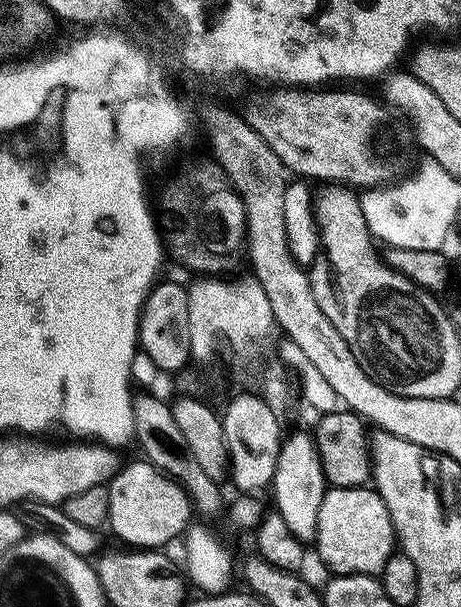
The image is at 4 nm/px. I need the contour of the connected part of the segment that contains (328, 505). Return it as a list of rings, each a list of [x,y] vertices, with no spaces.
[[[330,488],[323,499],[319,514],[318,535],[315,549],[321,552],[321,561],[330,569],[330,574],[343,577],[377,577],[387,567],[387,563],[398,548],[397,533],[393,529],[393,520],[383,503],[380,493],[372,488],[337,489]]]

